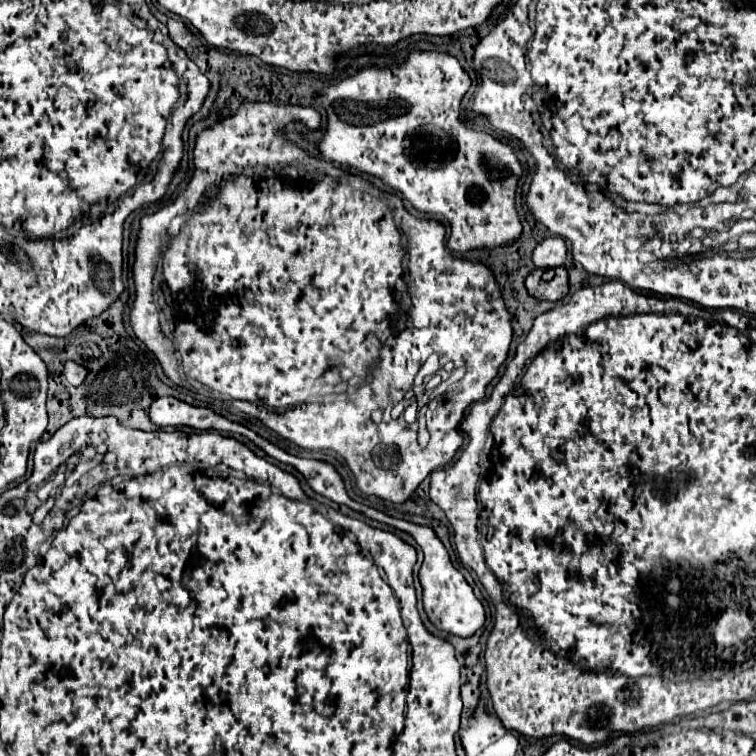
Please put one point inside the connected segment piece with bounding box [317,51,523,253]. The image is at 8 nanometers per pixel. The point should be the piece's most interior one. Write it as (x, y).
(401, 124)

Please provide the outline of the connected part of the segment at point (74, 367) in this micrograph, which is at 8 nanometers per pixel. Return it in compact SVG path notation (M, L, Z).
M65 361L65 377L67 377L67 381L71 383L71 385L81 385L83 381L85 381L85 377L87 377L87 369L83 367L83 365L79 365L79 363L75 363L75 361Z

